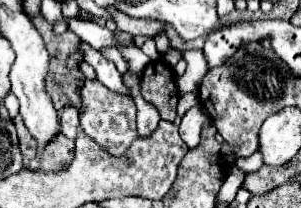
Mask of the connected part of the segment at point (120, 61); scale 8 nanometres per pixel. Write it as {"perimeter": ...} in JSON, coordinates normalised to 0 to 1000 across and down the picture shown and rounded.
{"perimeter":[[[349,226],[349,236],[336,236],[336,264],[362,293],[375,293],[402,351],[422,341],[422,284],[402,264],[402,245],[389,226]]]}

